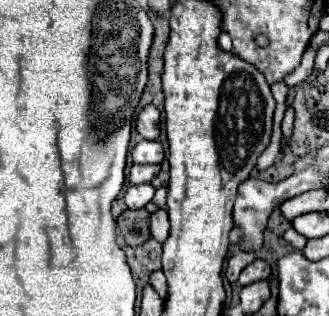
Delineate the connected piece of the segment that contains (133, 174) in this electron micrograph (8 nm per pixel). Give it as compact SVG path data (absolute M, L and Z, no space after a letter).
M134 164L132 170L130 170L130 182L132 182L132 184L146 184L146 182L150 182L158 172L160 172L160 164L146 164L146 166Z

